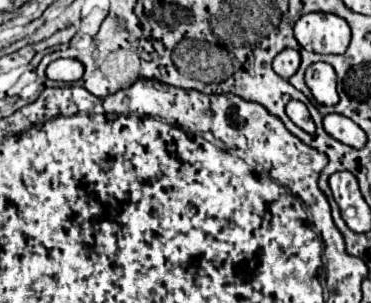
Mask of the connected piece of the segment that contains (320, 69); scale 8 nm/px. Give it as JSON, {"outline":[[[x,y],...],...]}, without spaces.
{"outline":[[[316,62],[306,70],[306,84],[312,90],[314,98],[320,104],[334,106],[338,104],[338,92],[336,92],[336,72],[326,62]]]}

